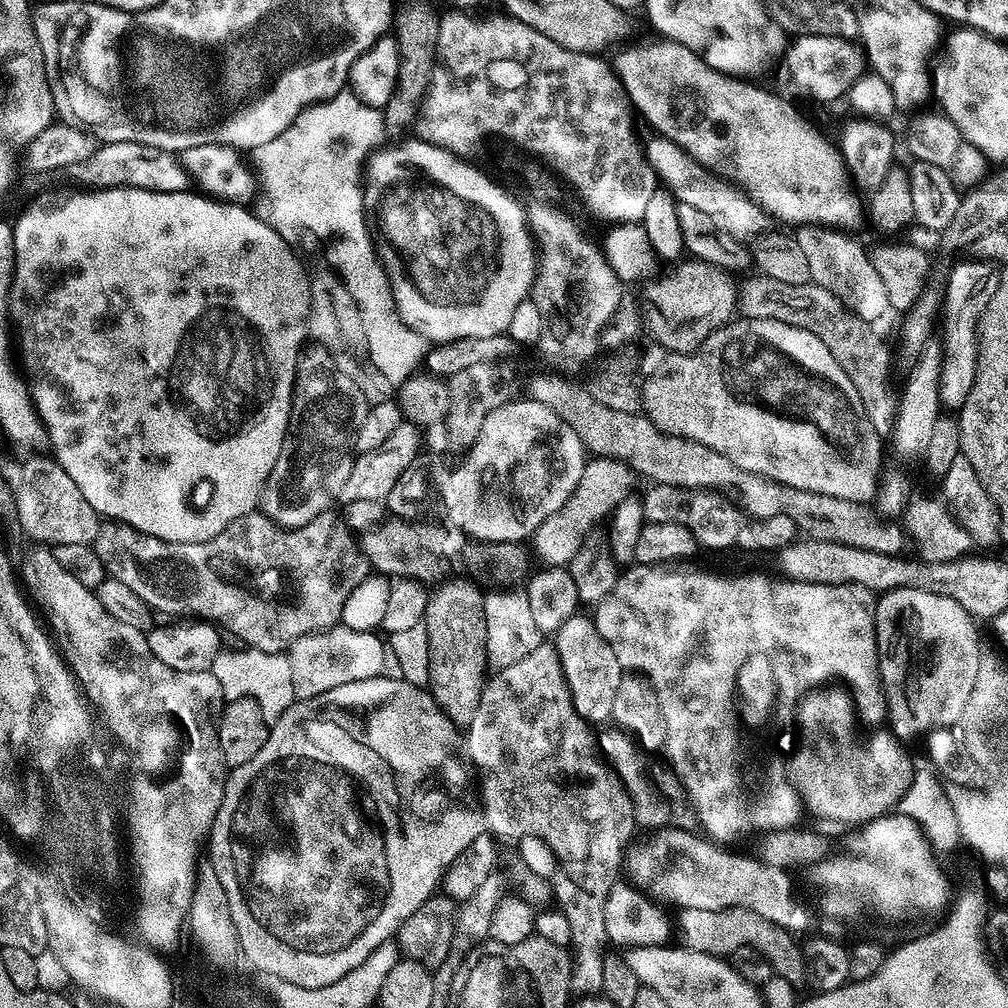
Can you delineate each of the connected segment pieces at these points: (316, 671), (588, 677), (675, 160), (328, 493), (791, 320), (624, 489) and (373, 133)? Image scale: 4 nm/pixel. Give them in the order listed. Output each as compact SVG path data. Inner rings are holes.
M337 626L295 640L286 655L297 700L309 700L326 694L326 690L334 690L334 686L346 686L346 682L358 682L381 675L386 644L378 637L376 632L359 632Z
M583 614L572 616L554 633L554 643L577 715L589 725L607 725L612 719L611 711L622 669L618 658L614 658L614 650L610 650L602 634L598 634L595 619L588 617L587 620Z
M663 138L654 140L648 152L646 151L647 163L658 177L659 183L660 180L664 183L661 185L671 193L677 203L698 210L721 235L745 244L751 243L750 240L760 237L772 226L771 217L764 208L754 203L737 185L700 164L676 143Z
M332 364L326 365L321 372L301 375L292 389L288 433L282 442L278 462L274 462L274 470L270 470L264 483L264 493L260 495L264 515L271 517L277 524L283 524L285 528L304 526L306 522L318 518L318 514L329 511L333 507L332 503L337 503L342 486L346 486L346 478L350 478L352 461L357 455L356 439L362 430L362 422L366 422L370 405L351 375L343 367Z
M755 275L754 280L742 286L738 308L749 320L777 320L786 322L795 328L808 330L822 338L826 350L834 354L834 362L846 370L846 378L854 382L858 398L862 398L862 410L870 418L870 426L880 437L887 437L893 431L898 409L898 392L892 389L888 379L892 376L892 356L886 345L880 341L873 325L867 320L858 318L830 290L819 288L814 283L802 286L786 286L784 282L774 282L769 276ZM744 311L744 312L743 312Z
M609 456L589 459L582 470L576 493L564 504L561 512L551 516L536 532L536 552L544 559L543 563L548 566L571 564L581 548L585 547L587 540L584 539L591 534L592 527L602 523L604 519L605 523L627 501L624 499L631 494L636 480L638 481L637 473L623 460Z
M350 90L335 92L327 100L308 105L296 115L290 126L286 126L286 130L282 130L282 134L278 134L278 138L254 149L254 156L260 163L259 171L262 173L262 191L258 196L260 202L254 206L256 215L261 220L265 220L287 244L290 244L290 238L286 238L286 234L290 234L290 228L294 228L296 232L302 228L302 240L294 238L292 247L308 254L318 254L313 252L314 244L310 244L314 236L332 238L334 258L344 256L344 250L346 250L346 258L354 258L354 270L350 274L352 282L358 284L362 280L372 282L376 276L380 278L381 271L382 276L388 276L376 252L376 245L372 242L370 225L364 211L364 184L362 183L366 161L381 147L384 139L383 111L366 106Z

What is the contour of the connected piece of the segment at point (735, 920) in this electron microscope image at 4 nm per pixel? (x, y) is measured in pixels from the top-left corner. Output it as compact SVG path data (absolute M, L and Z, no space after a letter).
M688 908L681 915L683 915L682 928L685 938L683 941L692 950L721 958L728 958L737 952L751 950L762 954L762 958L766 958L770 962L773 973L786 978L786 982L790 982L797 990L803 989L808 984L806 958L801 941L785 928L772 922L766 922L758 914L741 908L727 908L718 912Z

